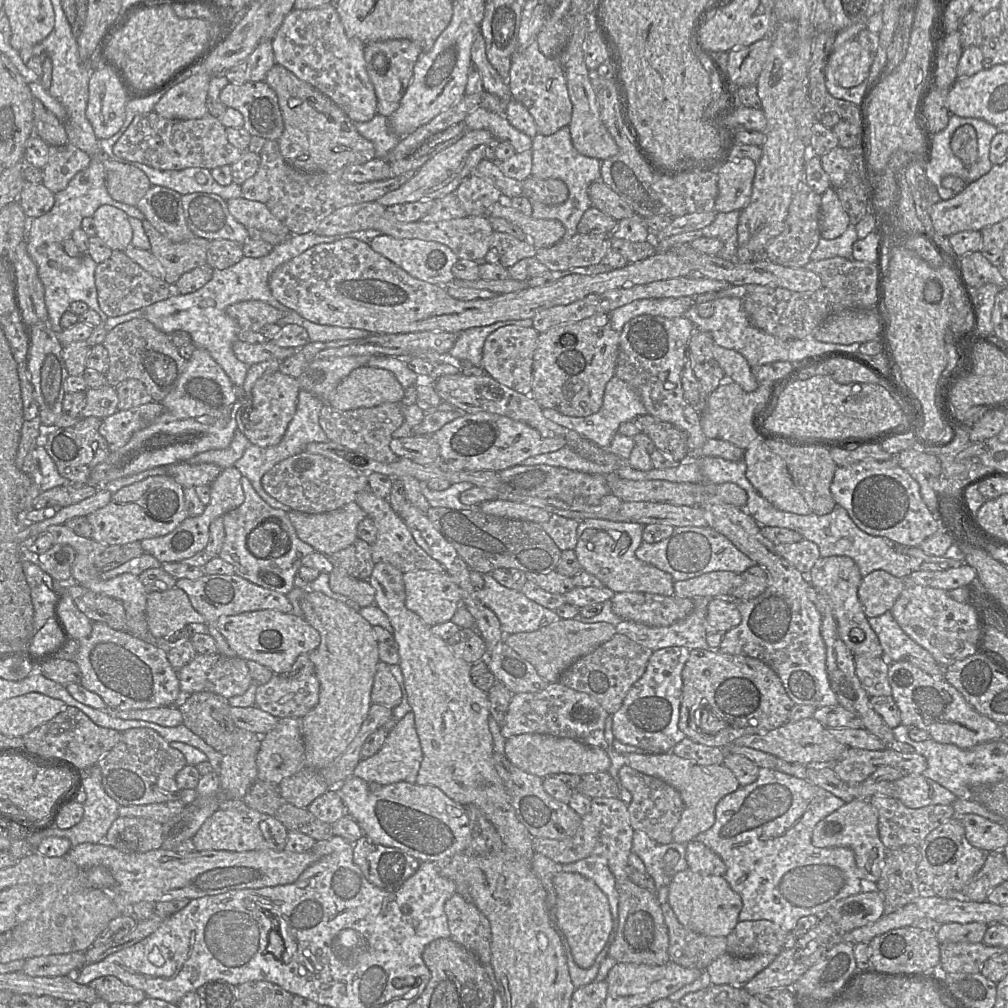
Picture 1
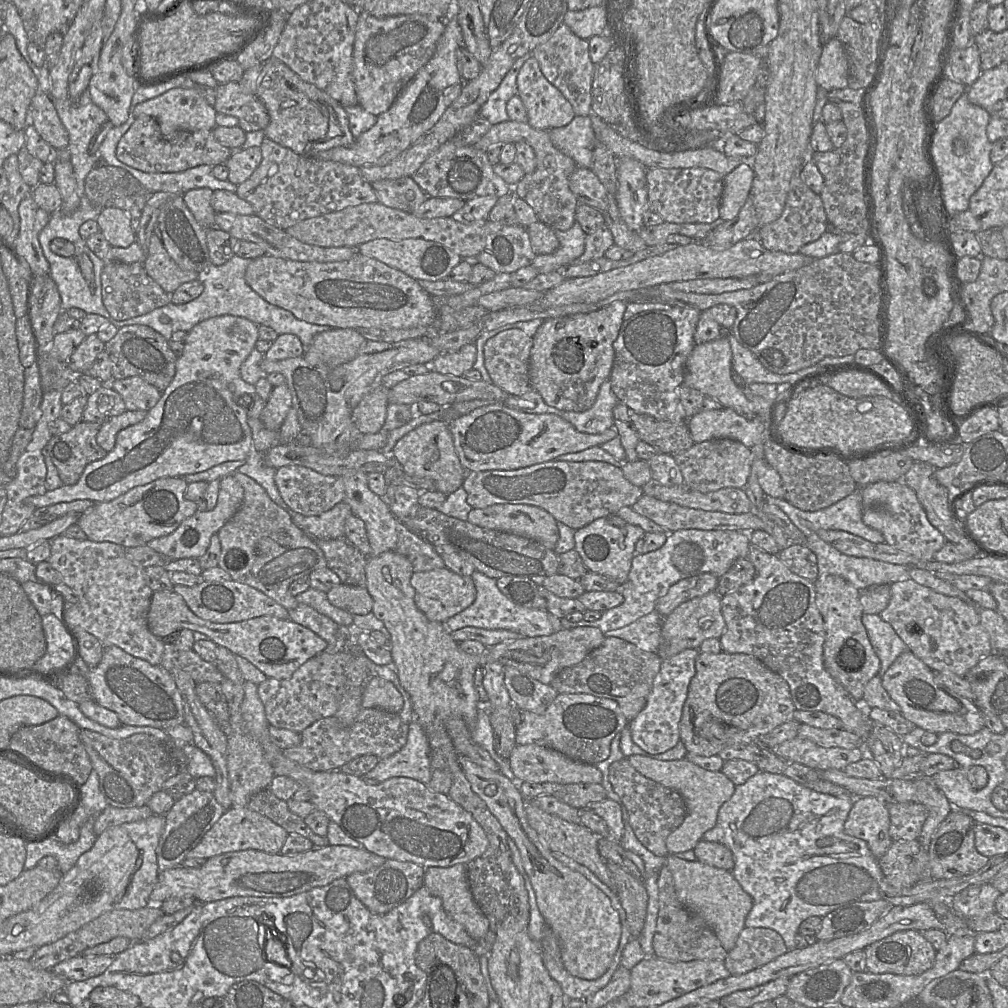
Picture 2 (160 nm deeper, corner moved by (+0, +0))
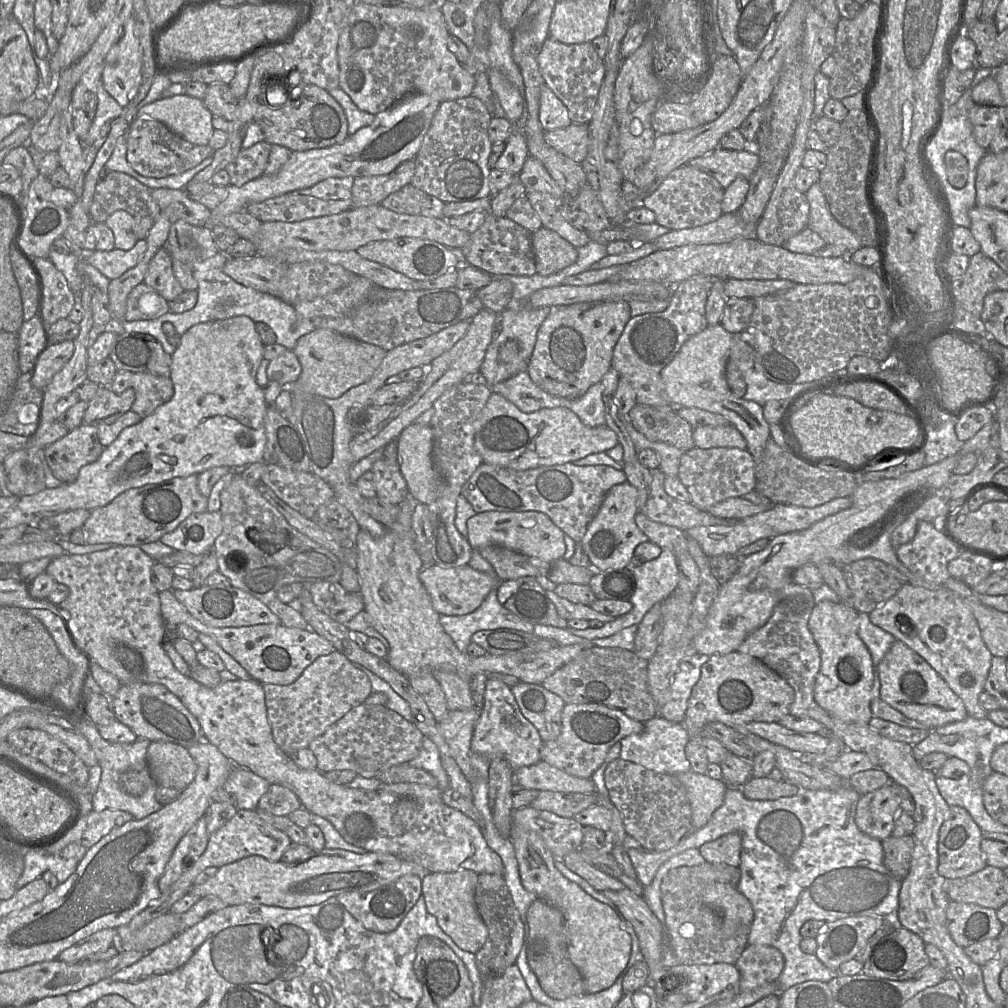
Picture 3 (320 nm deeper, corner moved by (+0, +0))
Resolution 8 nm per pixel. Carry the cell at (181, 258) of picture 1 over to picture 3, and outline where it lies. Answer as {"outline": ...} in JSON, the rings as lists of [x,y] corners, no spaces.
{"outline":[[[165,247],[160,248],[151,259],[144,283],[155,289],[168,302],[183,293],[184,289],[173,274],[172,259]]]}

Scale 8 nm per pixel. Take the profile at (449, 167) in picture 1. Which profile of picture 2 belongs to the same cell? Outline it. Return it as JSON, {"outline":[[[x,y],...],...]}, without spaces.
{"outline":[[[508,120],[492,125],[489,131],[474,144],[474,147],[486,152],[493,146],[503,146],[520,141],[528,143],[533,148],[537,166],[534,172],[524,175],[516,184],[513,188],[514,194],[532,207],[540,222],[554,230],[569,230],[576,222],[575,211],[578,206],[577,198],[570,189],[569,179],[577,165],[571,157],[553,145],[549,131],[536,129],[528,122]]]}

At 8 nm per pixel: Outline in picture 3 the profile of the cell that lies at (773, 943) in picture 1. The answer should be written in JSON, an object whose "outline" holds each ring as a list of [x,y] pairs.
{"outline":[[[748,944],[735,962],[740,973],[740,991],[775,982],[784,967],[783,954],[775,947]]]}

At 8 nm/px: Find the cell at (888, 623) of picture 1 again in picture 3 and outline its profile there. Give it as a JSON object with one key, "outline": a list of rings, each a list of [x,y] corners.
{"outline":[[[860,613],[858,615],[858,635],[868,648],[874,671],[874,680],[871,690],[872,699],[880,698],[880,677],[878,666],[895,642],[896,638],[880,627],[874,625],[869,618],[869,614]]]}

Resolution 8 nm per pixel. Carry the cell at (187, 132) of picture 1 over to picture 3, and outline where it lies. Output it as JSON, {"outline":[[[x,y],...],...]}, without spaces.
{"outline":[[[136,118],[127,132],[126,159],[138,174],[149,178],[165,178],[181,174],[212,156],[214,150],[209,145],[195,145],[171,132],[155,119]]]}

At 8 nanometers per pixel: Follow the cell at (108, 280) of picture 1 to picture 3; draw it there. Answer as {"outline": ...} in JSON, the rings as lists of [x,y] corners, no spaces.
{"outline":[[[144,282],[138,284],[127,298],[126,321],[152,320],[170,312],[170,303]]]}

